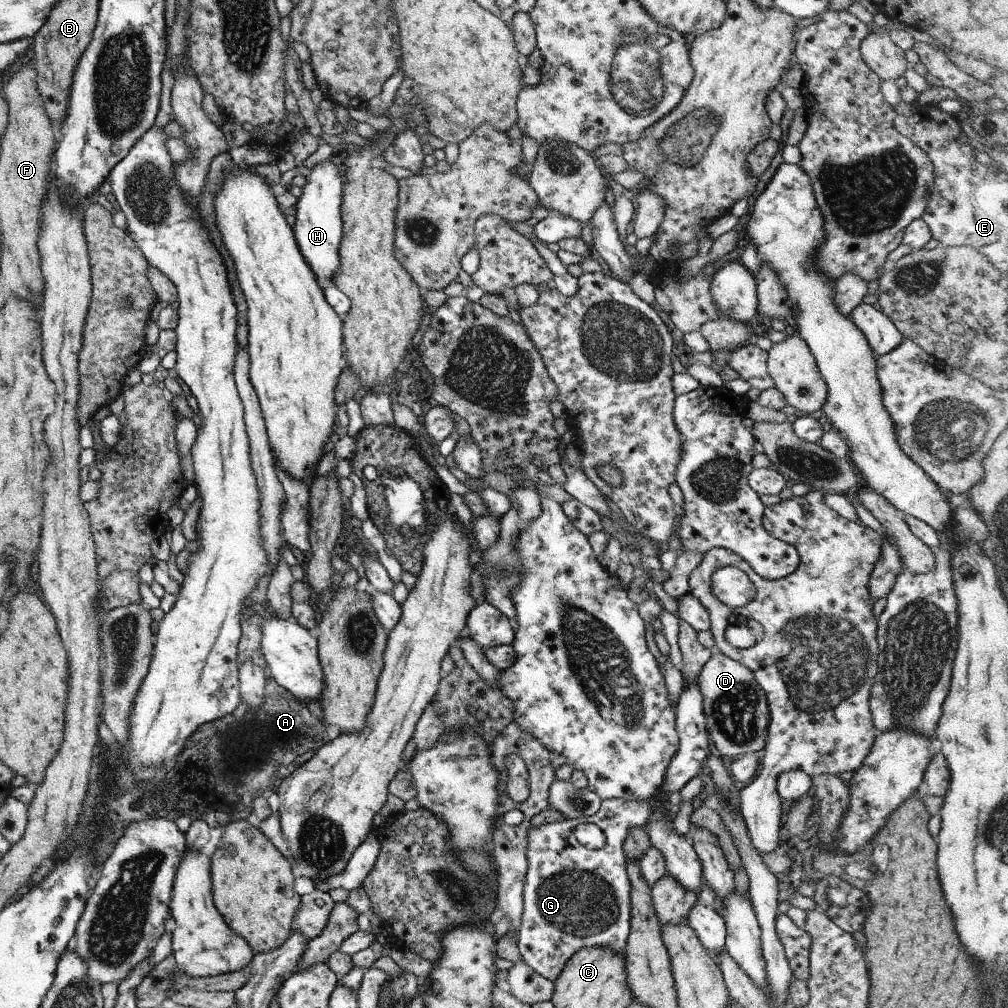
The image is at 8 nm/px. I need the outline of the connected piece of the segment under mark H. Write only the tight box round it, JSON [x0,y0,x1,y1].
[292,159,343,280]

